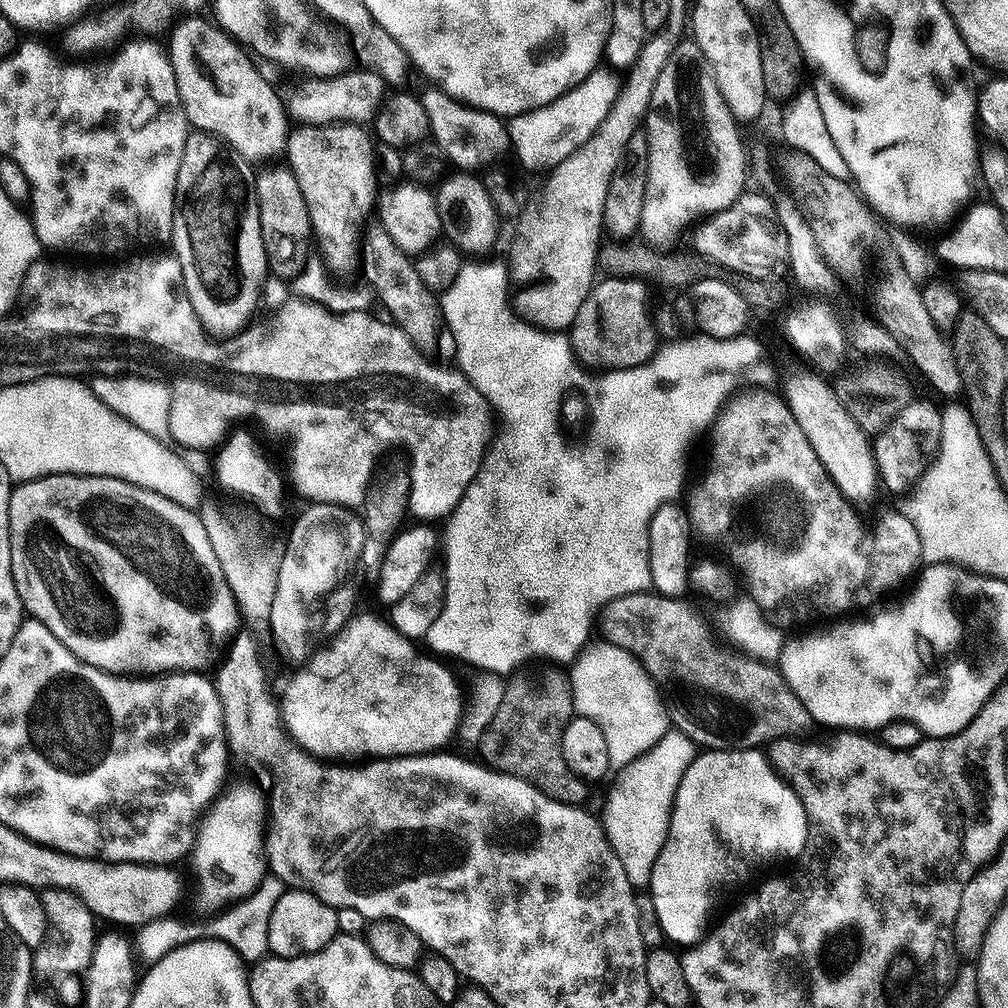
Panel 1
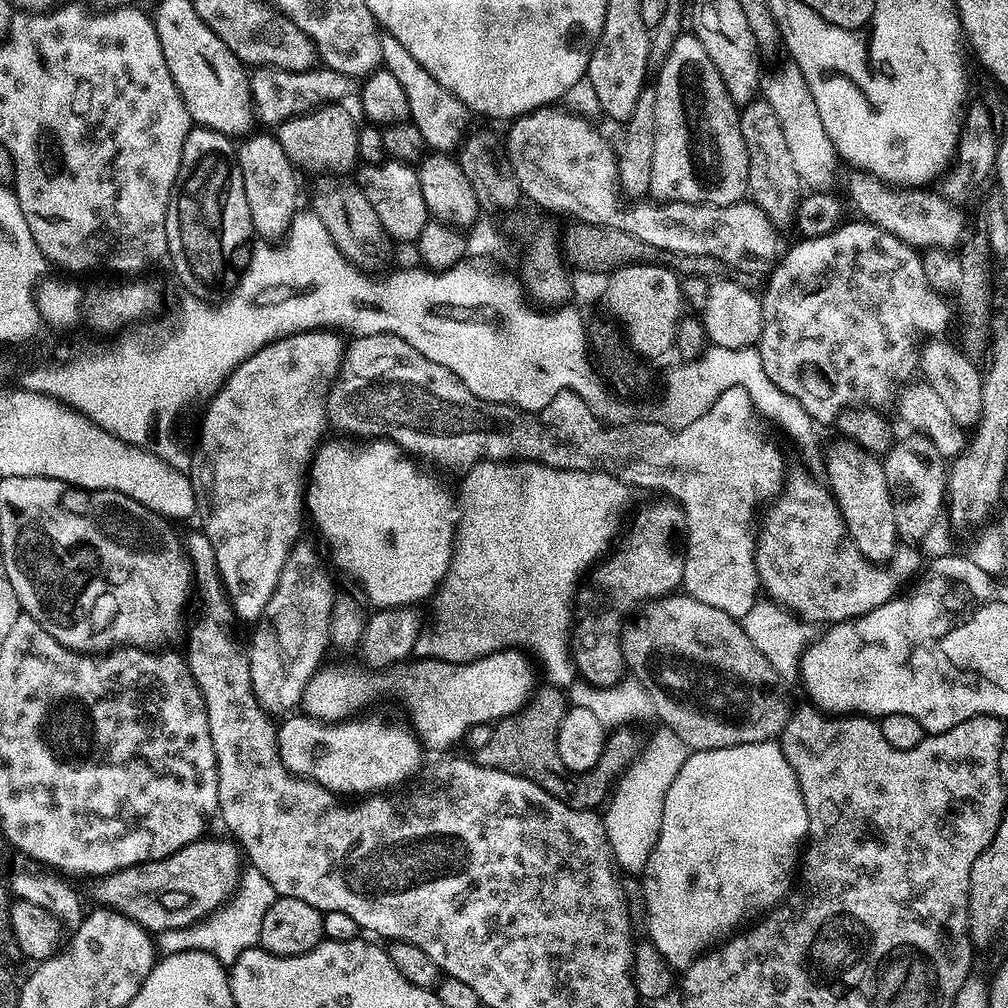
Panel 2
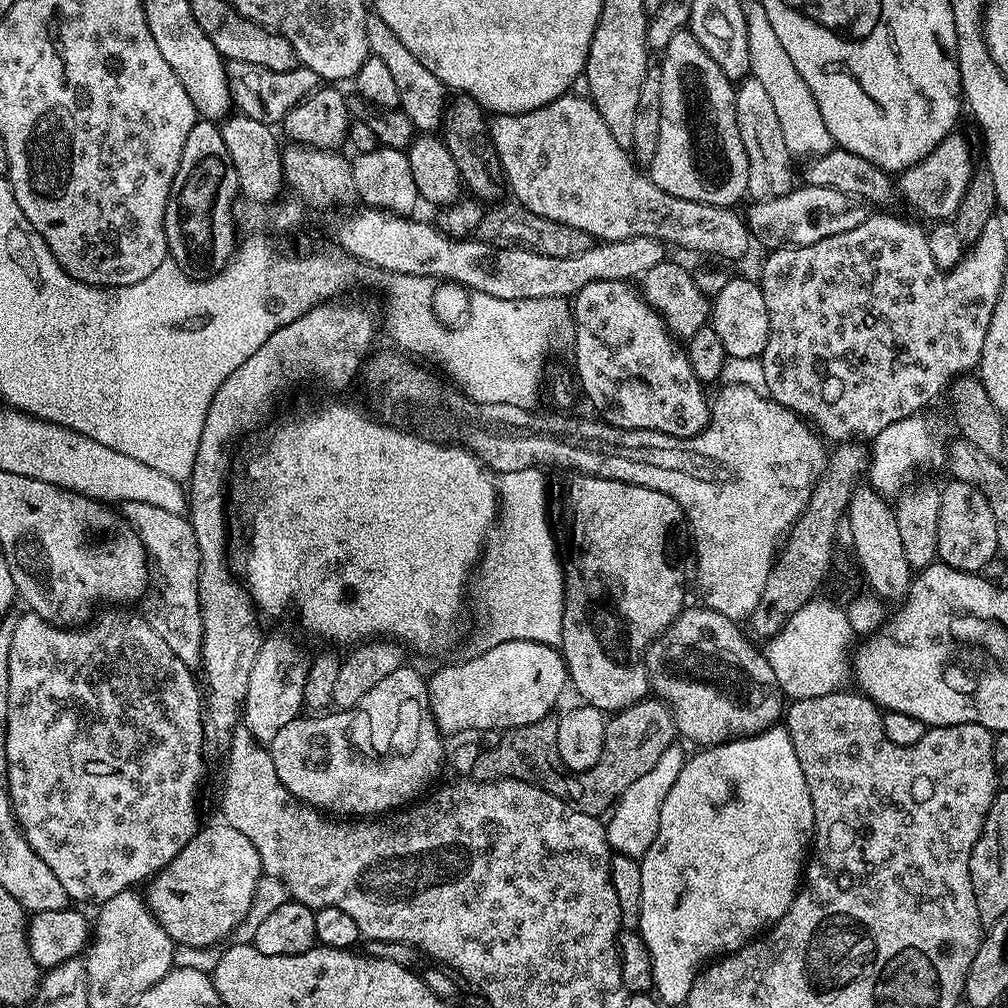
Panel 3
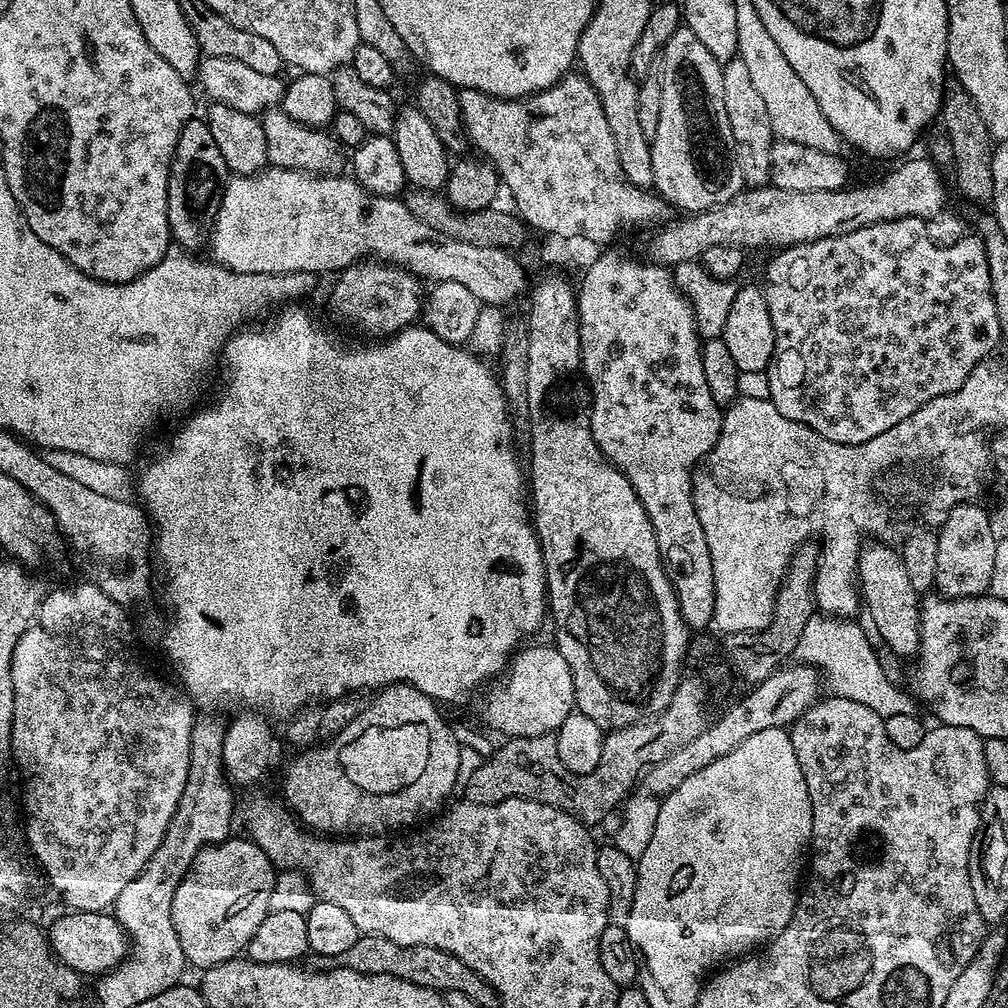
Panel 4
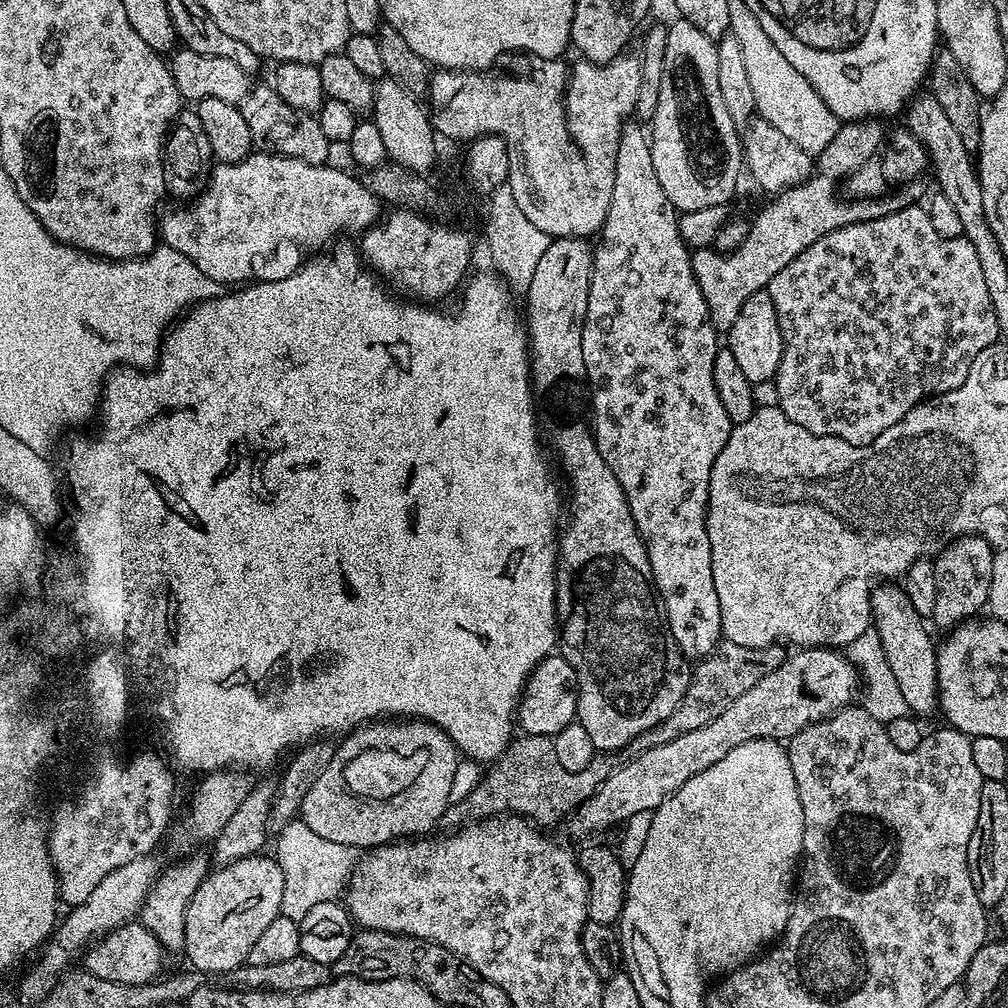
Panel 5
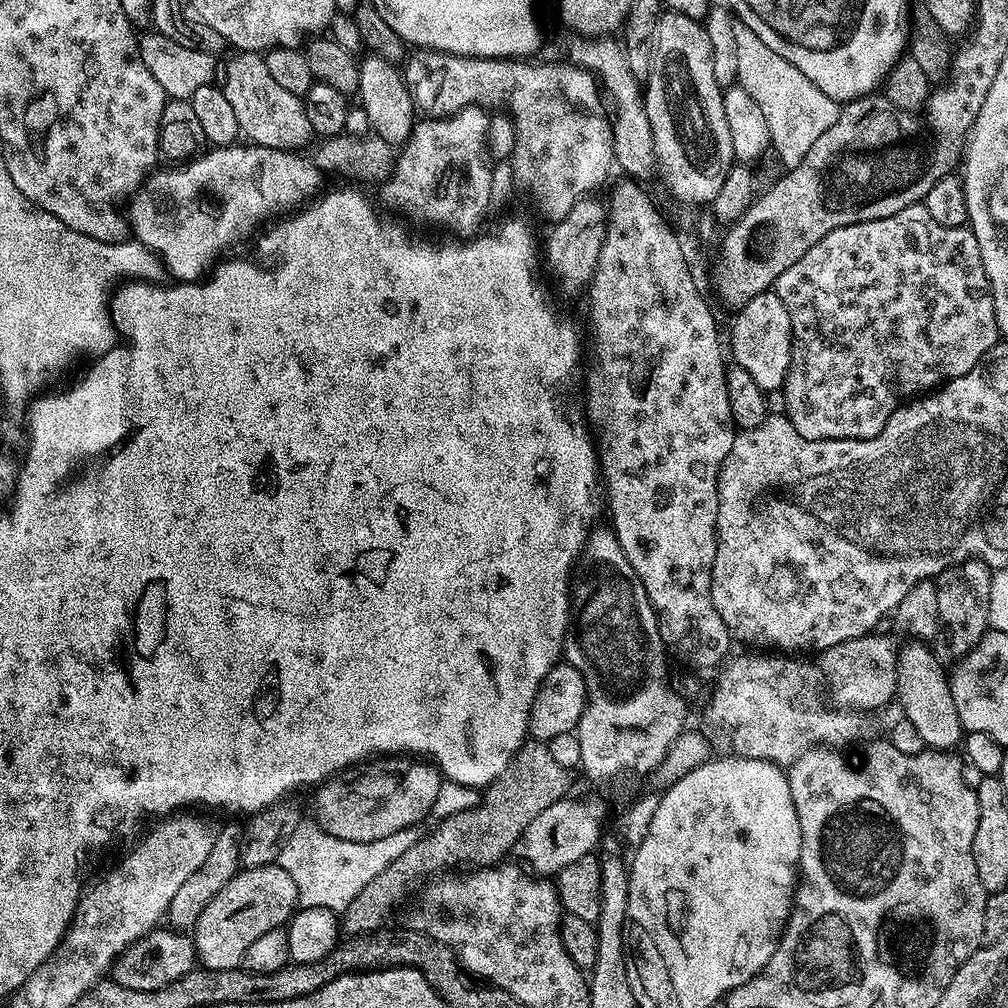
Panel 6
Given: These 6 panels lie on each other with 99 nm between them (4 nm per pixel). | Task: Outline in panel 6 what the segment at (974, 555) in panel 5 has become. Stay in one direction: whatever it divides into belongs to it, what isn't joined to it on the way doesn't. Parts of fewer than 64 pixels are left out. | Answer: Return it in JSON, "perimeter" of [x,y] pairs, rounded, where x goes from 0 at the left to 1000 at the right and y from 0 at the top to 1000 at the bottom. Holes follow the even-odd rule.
{"perimeter":[[[960,556],[941,563],[931,572],[929,588],[931,589],[931,609],[933,625],[927,636],[927,646],[934,657],[951,657],[977,627],[981,626],[980,610],[982,609],[982,585],[984,584],[985,564],[972,556]]]}

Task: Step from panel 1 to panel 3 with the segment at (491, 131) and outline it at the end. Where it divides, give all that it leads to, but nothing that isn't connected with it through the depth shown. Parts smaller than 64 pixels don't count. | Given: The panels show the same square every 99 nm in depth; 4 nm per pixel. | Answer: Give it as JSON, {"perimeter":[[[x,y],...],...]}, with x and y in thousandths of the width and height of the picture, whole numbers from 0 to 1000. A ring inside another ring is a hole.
{"perimeter":[[[367,14],[363,18],[363,38],[366,53],[376,58],[391,76],[391,82],[395,84],[396,108],[405,114],[410,128],[417,133],[432,132],[440,118],[442,88],[439,81],[427,73],[427,69],[423,69],[423,65],[419,65],[419,62],[415,62],[407,50],[403,50],[403,46],[399,46],[399,38],[395,38],[377,16]]]}

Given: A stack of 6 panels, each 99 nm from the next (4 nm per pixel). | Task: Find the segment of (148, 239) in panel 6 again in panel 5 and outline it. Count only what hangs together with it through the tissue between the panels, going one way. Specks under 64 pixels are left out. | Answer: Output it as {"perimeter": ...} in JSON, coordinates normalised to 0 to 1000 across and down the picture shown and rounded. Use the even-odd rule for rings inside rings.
{"perimeter":[[[256,150],[231,163],[215,162],[193,201],[189,204],[175,204],[179,206],[158,215],[158,237],[177,248],[177,252],[188,256],[188,260],[192,260],[192,264],[196,264],[204,276],[219,284],[284,276],[303,257],[301,246],[320,247],[317,246],[320,242],[328,243],[337,236],[332,234],[340,230],[360,231],[378,217],[378,199],[367,188],[363,188],[352,174],[349,176],[347,172],[329,166]]]}

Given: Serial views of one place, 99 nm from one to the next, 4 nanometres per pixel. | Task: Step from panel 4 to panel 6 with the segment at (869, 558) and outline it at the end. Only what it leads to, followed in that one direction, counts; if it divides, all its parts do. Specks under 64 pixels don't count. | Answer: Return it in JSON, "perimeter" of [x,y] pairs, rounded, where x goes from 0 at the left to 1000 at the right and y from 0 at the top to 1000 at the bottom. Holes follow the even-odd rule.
{"perimeter":[[[901,637],[891,647],[891,677],[889,694],[896,713],[911,724],[918,743],[939,747],[955,735],[958,727],[950,712],[950,700],[946,700],[944,677],[938,660],[930,653],[928,646],[917,637]]]}

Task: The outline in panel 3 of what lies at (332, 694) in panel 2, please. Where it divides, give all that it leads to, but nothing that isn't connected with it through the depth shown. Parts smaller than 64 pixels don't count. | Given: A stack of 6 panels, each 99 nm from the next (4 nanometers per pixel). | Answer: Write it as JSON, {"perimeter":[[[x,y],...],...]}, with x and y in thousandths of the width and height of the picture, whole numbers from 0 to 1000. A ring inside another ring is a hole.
{"perimeter":[[[507,635],[484,643],[481,647],[468,649],[457,659],[444,659],[424,672],[425,695],[438,727],[444,726],[484,726],[487,722],[503,724],[526,720],[549,709],[552,697],[560,687],[560,679],[564,678],[563,664],[560,652],[547,639]]]}

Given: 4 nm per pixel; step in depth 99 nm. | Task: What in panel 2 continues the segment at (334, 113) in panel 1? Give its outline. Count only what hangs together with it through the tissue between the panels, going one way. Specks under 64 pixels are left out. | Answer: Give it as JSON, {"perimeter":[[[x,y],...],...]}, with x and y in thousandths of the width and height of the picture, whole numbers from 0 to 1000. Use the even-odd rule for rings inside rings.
{"perimeter":[[[258,65],[249,72],[248,78],[250,80],[250,103],[256,114],[257,122],[259,119],[262,123],[270,123],[269,125],[277,125],[288,117],[310,110],[311,107],[340,100],[340,95],[348,89],[349,83],[351,83],[350,76],[340,75],[320,65],[311,65],[304,71],[285,71],[279,67]]]}

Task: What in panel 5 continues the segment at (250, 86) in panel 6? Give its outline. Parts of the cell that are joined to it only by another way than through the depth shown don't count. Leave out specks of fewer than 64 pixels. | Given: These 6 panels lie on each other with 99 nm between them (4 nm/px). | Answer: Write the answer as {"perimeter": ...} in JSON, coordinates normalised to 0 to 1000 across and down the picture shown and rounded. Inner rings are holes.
{"perimeter":[[[269,82],[247,86],[244,97],[237,103],[244,125],[248,125],[250,145],[256,151],[269,151],[284,157],[296,157],[309,163],[325,163],[327,140],[319,133],[319,125],[313,114],[292,109],[274,92]]]}

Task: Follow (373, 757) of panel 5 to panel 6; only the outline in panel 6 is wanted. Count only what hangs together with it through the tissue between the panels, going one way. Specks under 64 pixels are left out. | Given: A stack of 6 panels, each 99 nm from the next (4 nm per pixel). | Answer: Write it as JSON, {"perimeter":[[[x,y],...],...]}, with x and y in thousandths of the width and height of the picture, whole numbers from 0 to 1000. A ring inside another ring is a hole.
{"perimeter":[[[405,756],[409,758],[405,758],[402,762],[377,762],[374,766],[357,766],[354,765],[352,768],[354,770],[349,770],[346,774],[337,774],[341,772],[330,772],[314,781],[313,783],[313,786],[313,810],[312,810],[313,816],[317,818],[319,823],[323,823],[323,827],[327,827],[331,831],[339,831],[343,835],[375,835],[375,831],[387,831],[387,827],[395,827],[397,823],[403,823],[404,821],[413,821],[417,819],[417,816],[420,815],[421,813],[426,809],[427,811],[430,809],[433,793],[435,792],[435,788],[437,787],[437,783],[438,781],[438,774],[436,769],[428,761],[420,762],[420,757],[417,756]]]}

